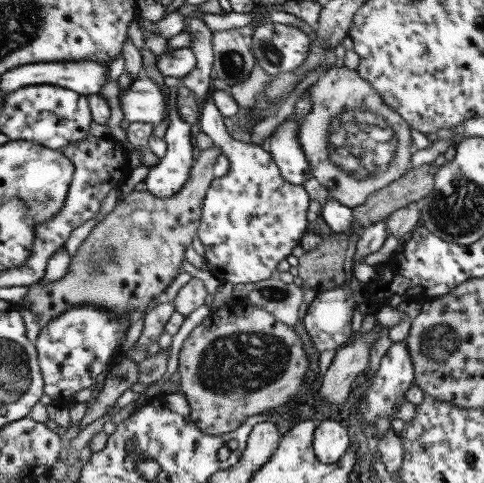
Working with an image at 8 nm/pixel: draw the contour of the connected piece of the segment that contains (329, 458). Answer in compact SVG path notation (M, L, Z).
M337 421L319 422L314 432L316 459L324 464L336 464L348 453L351 441L347 427Z

